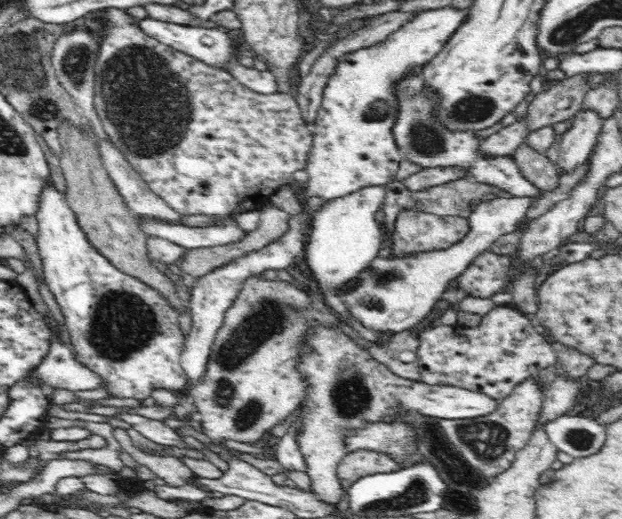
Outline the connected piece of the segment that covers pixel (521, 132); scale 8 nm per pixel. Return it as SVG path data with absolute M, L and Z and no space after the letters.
M528 116L517 118L516 122L498 130L496 134L482 139L479 144L485 156L512 156L518 146L526 142L528 136Z

